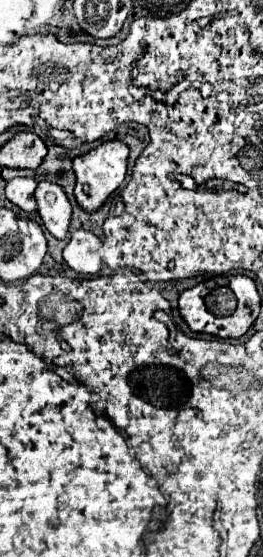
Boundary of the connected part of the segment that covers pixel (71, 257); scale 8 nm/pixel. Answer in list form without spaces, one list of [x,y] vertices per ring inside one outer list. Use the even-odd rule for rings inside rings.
[[[75,231],[63,249],[65,263],[83,275],[97,275],[103,269],[101,239],[91,231]]]

